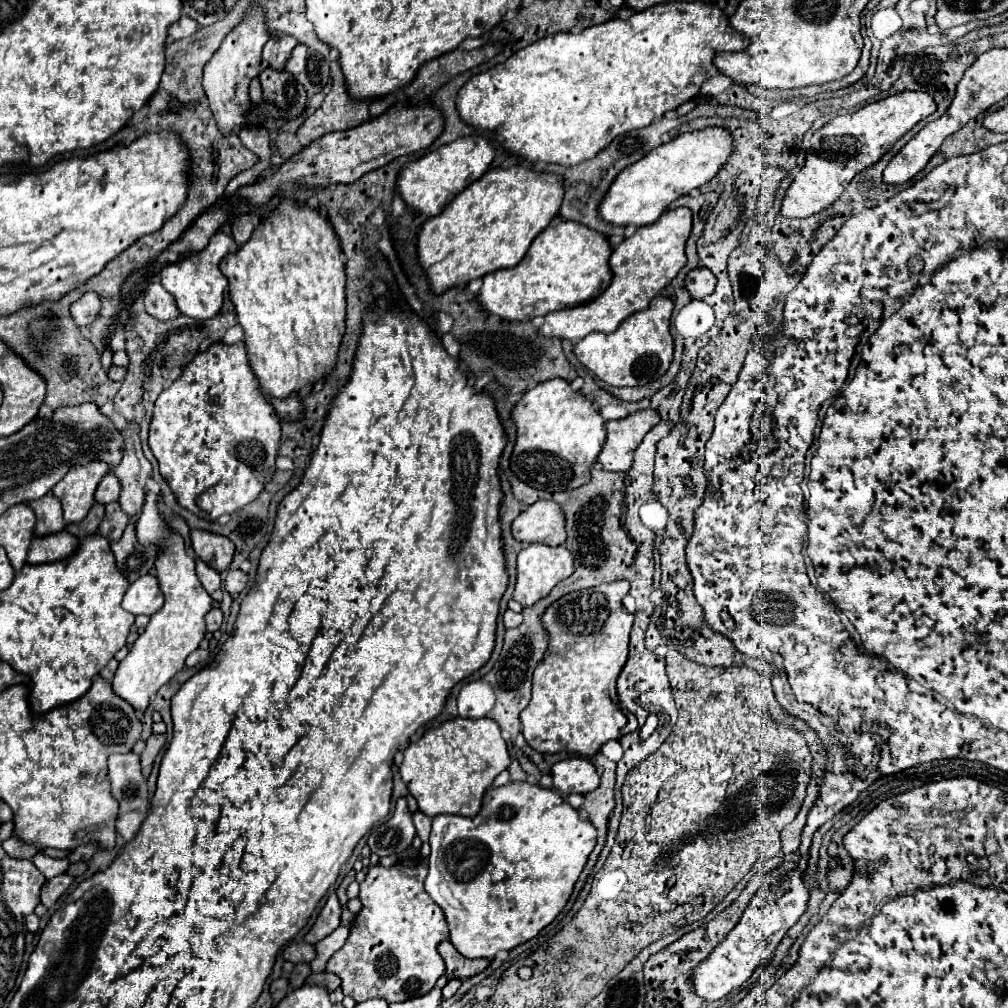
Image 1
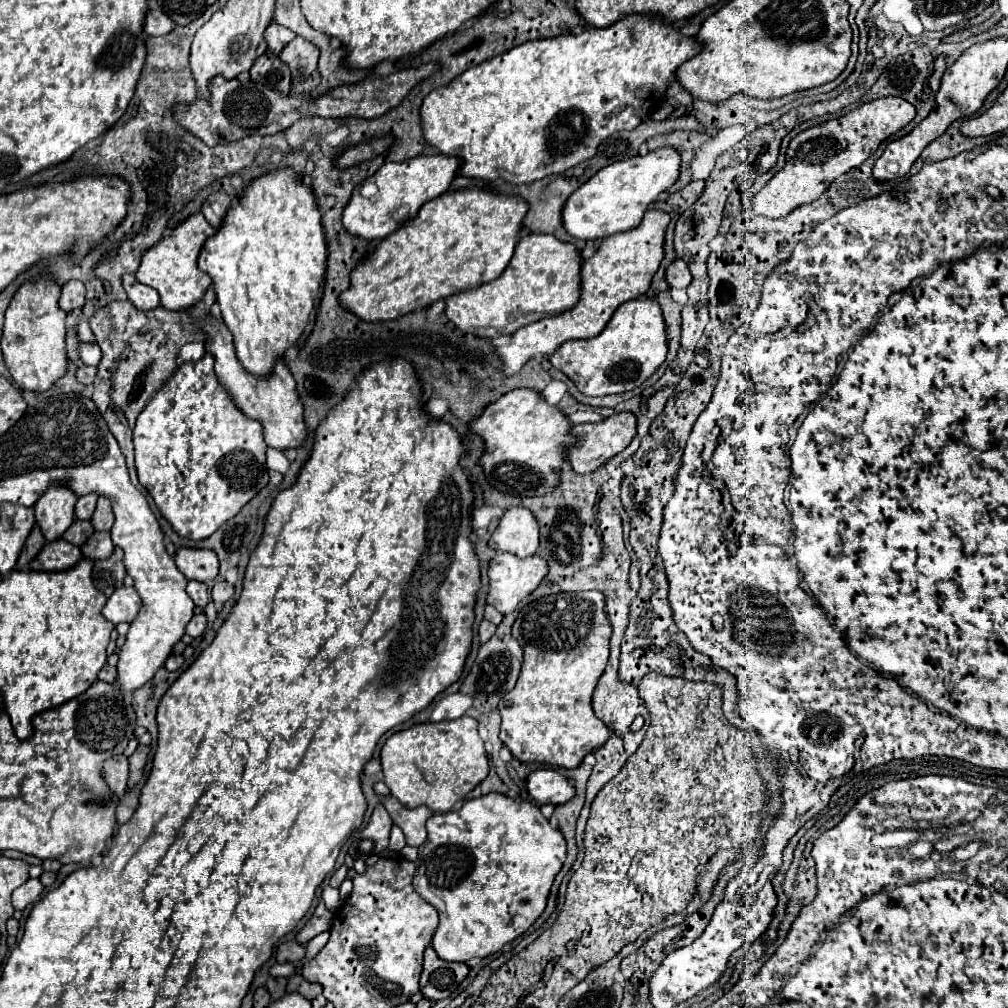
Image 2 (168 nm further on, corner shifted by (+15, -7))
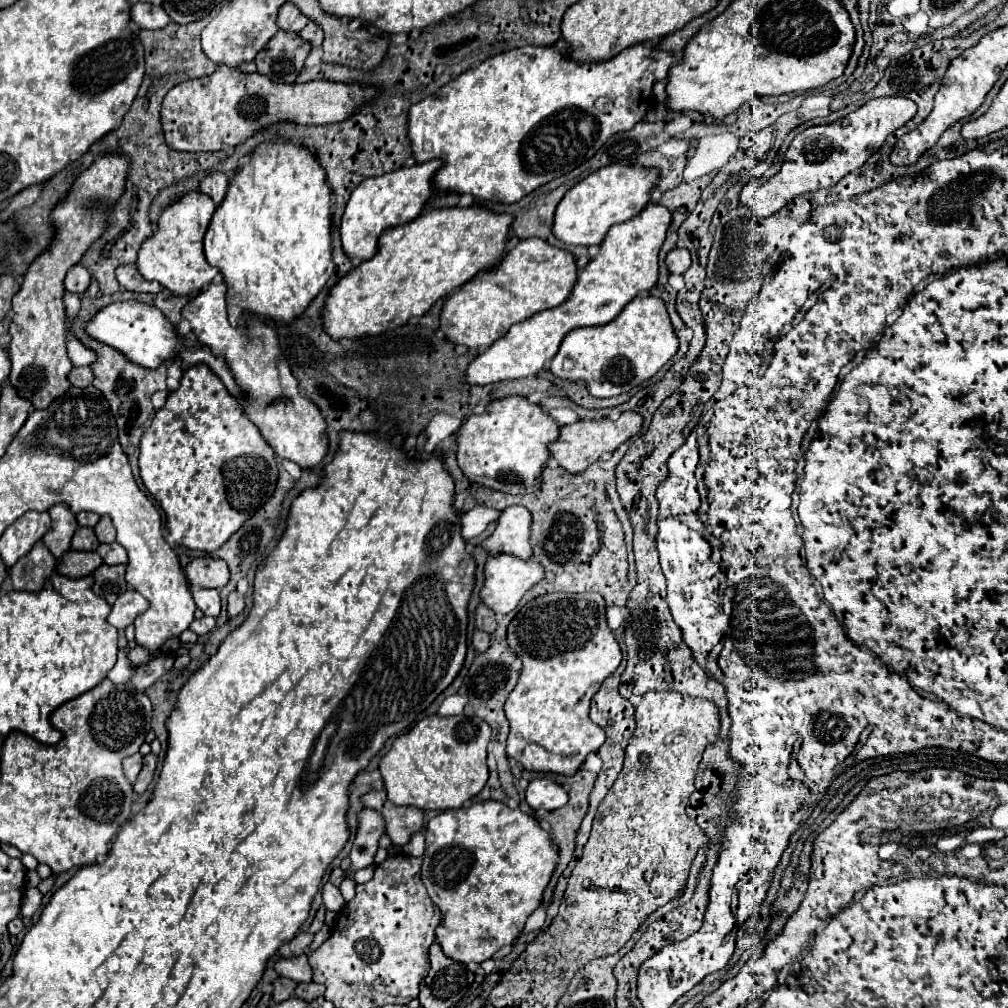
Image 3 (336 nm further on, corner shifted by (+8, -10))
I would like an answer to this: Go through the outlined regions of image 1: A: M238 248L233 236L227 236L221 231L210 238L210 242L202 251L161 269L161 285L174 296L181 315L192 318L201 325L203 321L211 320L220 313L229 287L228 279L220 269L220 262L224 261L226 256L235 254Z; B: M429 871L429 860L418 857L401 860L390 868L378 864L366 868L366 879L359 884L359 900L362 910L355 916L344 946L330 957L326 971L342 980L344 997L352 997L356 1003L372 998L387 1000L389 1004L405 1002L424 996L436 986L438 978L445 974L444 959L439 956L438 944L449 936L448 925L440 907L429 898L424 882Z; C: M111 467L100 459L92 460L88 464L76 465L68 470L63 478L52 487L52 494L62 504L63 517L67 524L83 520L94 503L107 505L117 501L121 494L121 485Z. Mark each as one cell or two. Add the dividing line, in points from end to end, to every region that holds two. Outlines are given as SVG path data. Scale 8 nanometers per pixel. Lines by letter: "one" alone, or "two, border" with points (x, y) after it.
A: one
B: one
C: two, border (110, 470), (95, 488), (95, 502)

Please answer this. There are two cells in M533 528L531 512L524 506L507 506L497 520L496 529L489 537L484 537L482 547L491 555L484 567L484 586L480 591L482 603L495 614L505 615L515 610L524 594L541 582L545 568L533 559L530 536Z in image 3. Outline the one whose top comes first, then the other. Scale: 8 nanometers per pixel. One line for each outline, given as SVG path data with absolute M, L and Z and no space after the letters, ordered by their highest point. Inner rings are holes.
M507 506L501 512L497 520L496 529L489 537L484 537L482 547L486 549L491 556L499 556L499 554L511 554L517 556L521 560L533 559L533 549L530 543L530 536L533 528L533 519L531 512L524 506Z
M499 554L488 557L484 567L484 586L480 591L482 603L495 614L505 615L515 610L524 594L541 582L545 577L545 568L537 560L521 560L511 554Z

